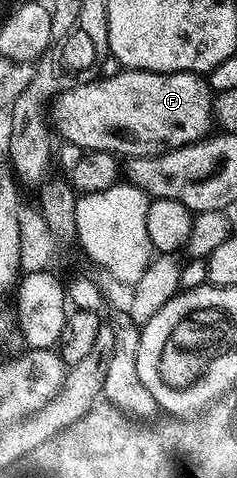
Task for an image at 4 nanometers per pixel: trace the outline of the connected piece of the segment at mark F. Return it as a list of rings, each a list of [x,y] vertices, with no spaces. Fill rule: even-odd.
[[[123,69],[118,71],[112,77],[100,76],[98,79],[85,83],[84,86],[73,87],[71,90],[65,90],[50,102],[49,105],[49,121],[53,126],[54,132],[60,133],[62,140],[69,144],[76,144],[77,147],[84,151],[96,149],[97,151],[105,151],[106,153],[114,153],[116,155],[125,156],[128,159],[137,157],[157,157],[161,153],[168,153],[182,145],[188,145],[194,141],[201,140],[202,137],[208,136],[209,130],[212,128],[213,118],[211,115],[211,103],[213,94],[210,85],[198,73],[146,73],[140,69]]]

